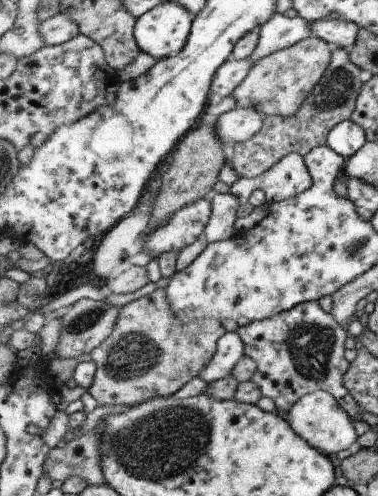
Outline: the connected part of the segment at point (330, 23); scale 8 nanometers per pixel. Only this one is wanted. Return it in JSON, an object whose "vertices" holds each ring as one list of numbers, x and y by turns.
{"vertices":[[325,18,312,22,312,33,329,42,331,46,345,48,351,51,356,44,360,28,357,23,345,18]]}

